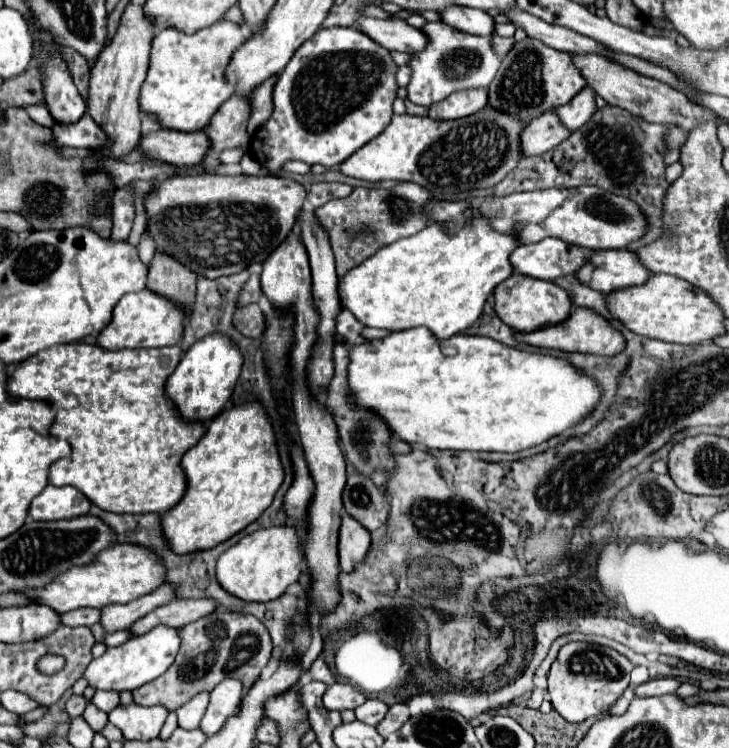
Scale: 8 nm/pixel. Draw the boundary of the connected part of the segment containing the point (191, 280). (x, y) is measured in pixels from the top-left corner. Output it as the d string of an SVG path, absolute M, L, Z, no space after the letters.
M161 250L155 252L149 266L149 290L159 292L169 300L175 300L179 306L191 312L195 302L195 282L197 274L193 270L189 270L187 266L183 266L181 262L177 262Z

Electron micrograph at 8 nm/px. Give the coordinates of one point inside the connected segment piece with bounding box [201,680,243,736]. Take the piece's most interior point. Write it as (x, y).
(225, 700)

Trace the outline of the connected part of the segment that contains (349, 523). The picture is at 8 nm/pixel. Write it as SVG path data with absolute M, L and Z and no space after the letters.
M347 514L339 530L339 562L343 572L353 572L357 564L363 562L371 548L371 534Z

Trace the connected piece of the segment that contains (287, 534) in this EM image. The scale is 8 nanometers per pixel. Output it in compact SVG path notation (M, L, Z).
M269 526L243 536L217 560L217 580L233 596L247 602L267 602L281 596L299 580L303 568L303 548L295 526Z

